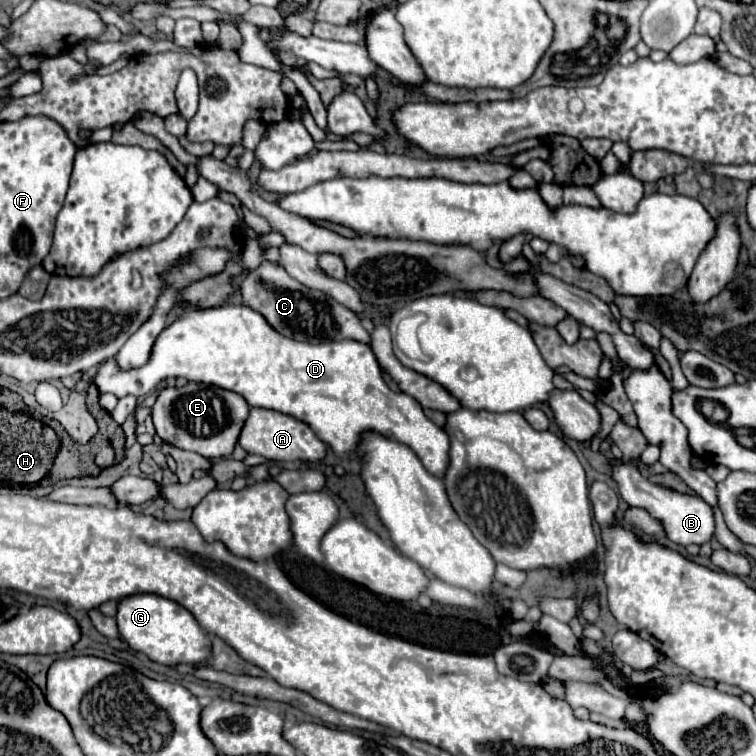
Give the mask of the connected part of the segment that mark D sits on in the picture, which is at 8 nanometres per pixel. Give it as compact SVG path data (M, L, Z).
M222 304L222 306L214 306L206 310L190 306L182 310L180 316L162 330L162 334L158 334L152 346L150 358L144 366L134 370L122 370L116 358L108 358L106 362L102 362L102 366L94 374L94 384L98 386L100 392L112 392L118 398L128 394L140 398L152 392L154 388L158 388L162 380L180 378L180 376L190 382L204 382L224 390L232 390L240 394L250 406L278 410L306 422L314 430L314 434L322 438L322 442L326 442L338 456L354 454L360 434L366 430L372 430L390 440L410 446L430 474L442 478L446 472L448 448L450 448L448 434L424 416L422 406L412 396L390 390L390 386L382 378L380 366L368 344L362 344L356 340L340 340L340 342L326 342L326 344L296 342L278 334L266 322L266 318L262 318L262 314L258 314L256 310L250 310L248 306Z

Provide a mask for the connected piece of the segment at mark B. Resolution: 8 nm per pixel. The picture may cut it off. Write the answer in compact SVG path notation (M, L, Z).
M612 458L610 466L612 466L612 480L618 484L618 492L620 492L622 500L630 508L642 508L654 520L660 520L668 540L682 544L682 546L686 546L686 544L700 546L712 538L712 532L714 532L712 508L700 496L688 496L688 494L680 494L676 490L670 490L666 486L658 486L658 484L650 482L648 478L644 478L636 466L626 464L618 458Z

